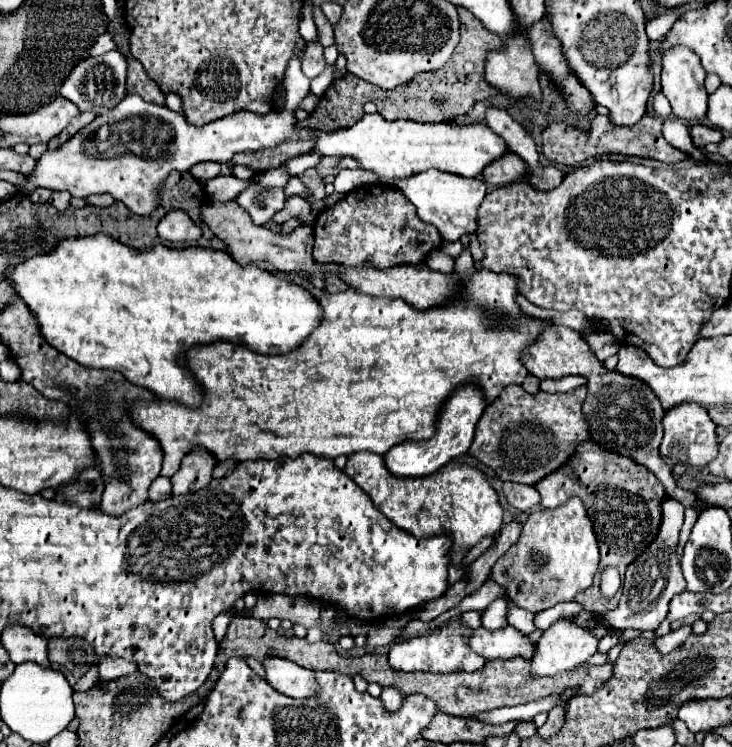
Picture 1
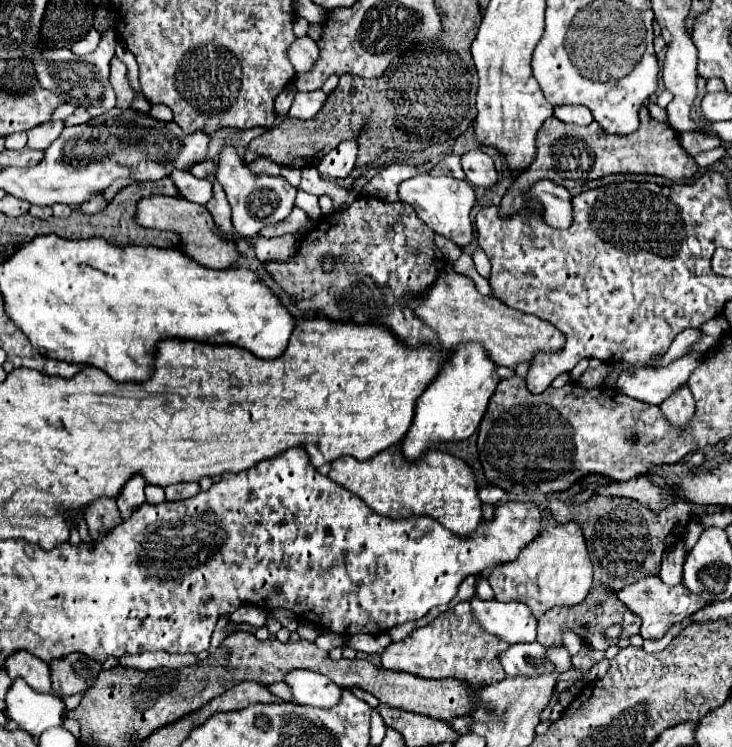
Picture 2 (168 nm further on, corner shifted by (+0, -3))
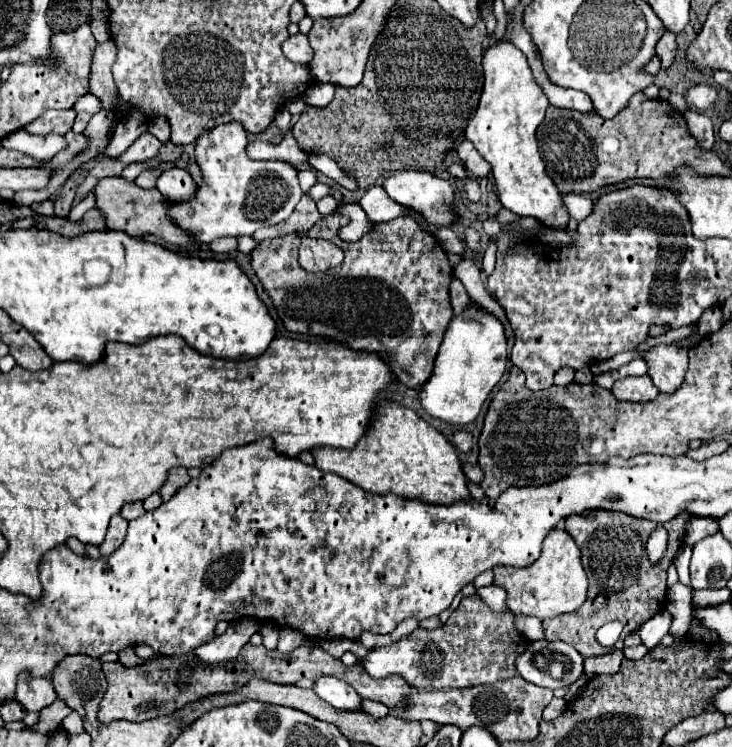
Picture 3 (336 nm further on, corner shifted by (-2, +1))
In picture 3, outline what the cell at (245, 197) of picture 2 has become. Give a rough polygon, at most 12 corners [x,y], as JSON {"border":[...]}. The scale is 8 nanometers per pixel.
{"border":[[237,121],[197,137],[203,185],[169,201],[199,247],[285,221],[293,165],[255,161]]}

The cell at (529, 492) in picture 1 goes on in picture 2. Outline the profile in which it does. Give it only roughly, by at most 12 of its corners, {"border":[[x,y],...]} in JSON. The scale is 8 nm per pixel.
{"border":[[483,487],[481,501],[497,505],[507,499],[499,487]]}

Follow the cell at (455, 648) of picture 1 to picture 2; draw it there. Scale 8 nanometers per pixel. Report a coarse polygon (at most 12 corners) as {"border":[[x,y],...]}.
{"border":[[457,603],[403,641],[381,665],[473,687],[505,677],[509,643]]}

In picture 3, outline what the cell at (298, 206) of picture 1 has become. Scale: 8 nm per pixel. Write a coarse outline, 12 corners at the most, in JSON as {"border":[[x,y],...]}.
{"border":[[303,195],[291,217],[253,233],[255,241],[305,235],[321,217],[315,201]]}

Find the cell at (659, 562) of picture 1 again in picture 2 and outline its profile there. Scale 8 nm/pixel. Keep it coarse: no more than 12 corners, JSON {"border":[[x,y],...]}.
{"border":[[645,575],[617,595],[641,619],[643,639],[707,603],[683,583]]}

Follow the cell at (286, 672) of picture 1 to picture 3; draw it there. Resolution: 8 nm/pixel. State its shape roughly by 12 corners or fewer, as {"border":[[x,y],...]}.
{"border":[[317,679],[315,693],[339,711],[361,711],[341,679]]}

